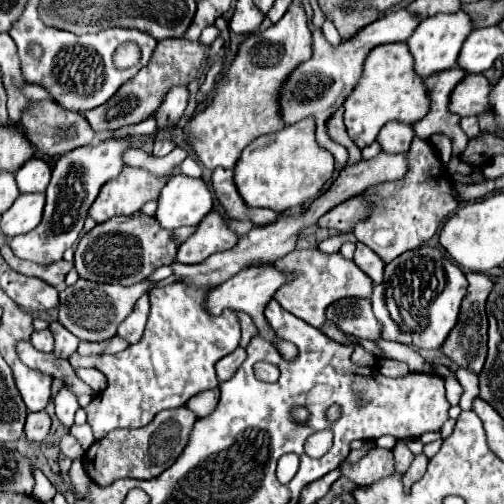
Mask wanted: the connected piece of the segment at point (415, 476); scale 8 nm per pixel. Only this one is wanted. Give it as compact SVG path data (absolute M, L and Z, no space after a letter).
M423 454L415 456L411 467L403 475L403 481L405 481L405 487L411 487L415 481L419 481L427 470L429 459Z

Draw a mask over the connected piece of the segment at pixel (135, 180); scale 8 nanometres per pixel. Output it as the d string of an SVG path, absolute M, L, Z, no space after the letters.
M125 165L119 177L103 185L103 191L99 191L99 197L91 205L89 215L97 223L103 223L115 215L133 215L147 201L157 201L163 183L167 183L167 179L177 173L181 173L179 167L175 167L165 177L157 177L147 169Z

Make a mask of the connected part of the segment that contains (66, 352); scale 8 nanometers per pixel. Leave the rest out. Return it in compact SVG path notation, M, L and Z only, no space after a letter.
M51 321L51 323L49 323L49 331L53 333L53 337L55 337L55 341L57 341L57 353L55 353L55 355L69 359L69 355L77 349L79 339L77 339L73 333L69 333L63 325L59 325L57 321Z

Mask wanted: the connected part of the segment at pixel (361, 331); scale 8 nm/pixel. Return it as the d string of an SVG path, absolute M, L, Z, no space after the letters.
M339 299L327 307L327 319L343 333L359 339L379 339L381 325L371 311L367 299Z

